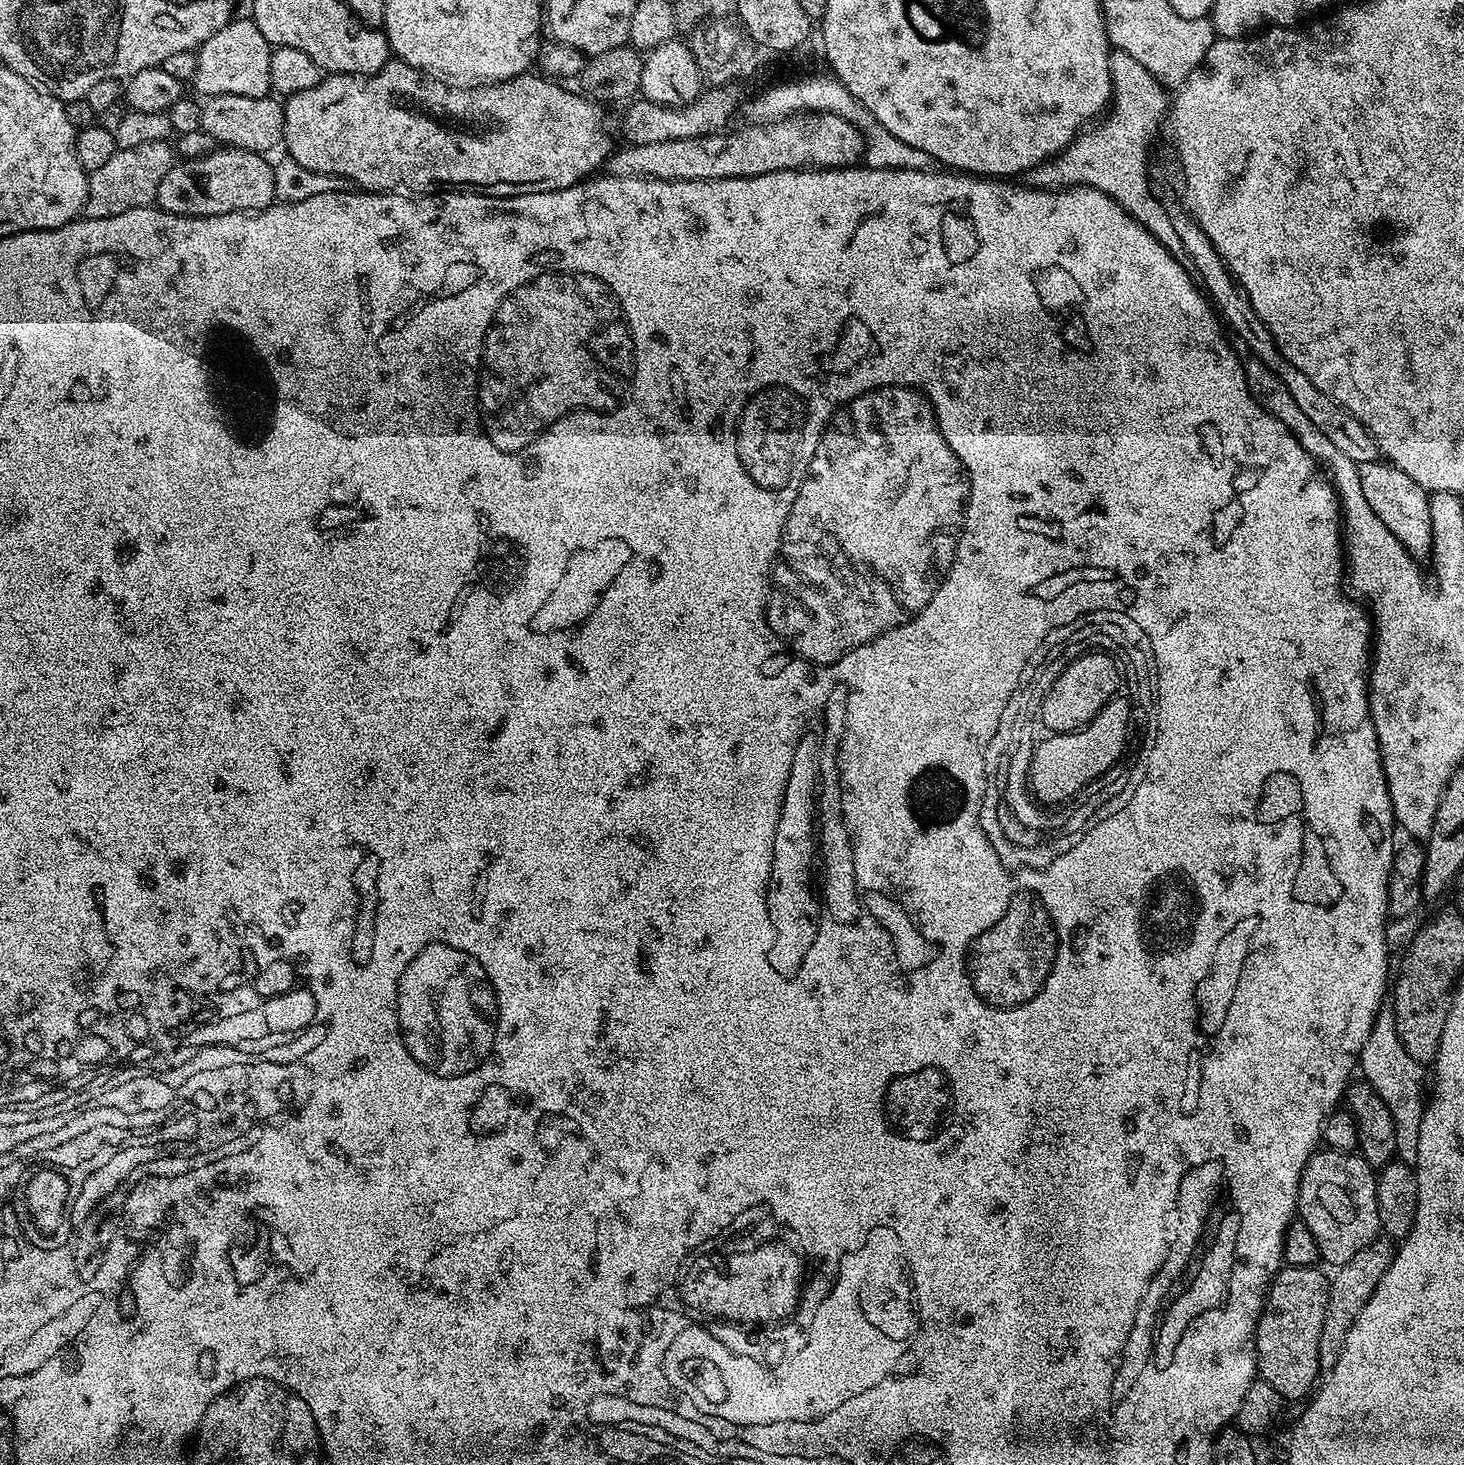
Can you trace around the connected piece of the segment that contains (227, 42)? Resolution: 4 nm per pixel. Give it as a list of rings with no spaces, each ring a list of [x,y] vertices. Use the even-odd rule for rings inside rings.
[[[233,18],[214,38],[206,38],[206,42],[201,44],[196,57],[198,66],[196,67],[196,79],[194,87],[201,92],[199,95],[204,98],[213,96],[225,96],[226,94],[238,94],[246,98],[262,98],[272,92],[272,79],[270,78],[270,58],[272,57],[273,45],[269,44],[266,38],[262,38],[262,30],[250,18]]]

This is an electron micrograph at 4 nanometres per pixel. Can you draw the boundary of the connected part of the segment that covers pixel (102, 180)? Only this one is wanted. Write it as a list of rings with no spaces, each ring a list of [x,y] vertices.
[[[168,140],[145,142],[134,149],[117,150],[98,170],[88,173],[88,193],[83,215],[94,218],[114,218],[114,214],[126,214],[126,210],[147,208],[158,194],[158,182],[166,178],[166,170],[174,163],[174,148]]]

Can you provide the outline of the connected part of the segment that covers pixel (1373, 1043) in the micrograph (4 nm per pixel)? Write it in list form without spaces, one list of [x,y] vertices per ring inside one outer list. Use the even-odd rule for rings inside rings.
[[[1385,1006],[1377,1011],[1370,1038],[1366,1038],[1360,1051],[1358,1068],[1364,1071],[1363,1079],[1366,1083],[1380,1095],[1382,1102],[1386,1102],[1390,1118],[1394,1118],[1397,1157],[1406,1164],[1415,1165],[1418,1158],[1418,1130],[1422,1126],[1426,1107],[1425,1065],[1406,1054],[1406,1046],[1402,1046],[1402,1038],[1398,1038],[1391,1007]]]

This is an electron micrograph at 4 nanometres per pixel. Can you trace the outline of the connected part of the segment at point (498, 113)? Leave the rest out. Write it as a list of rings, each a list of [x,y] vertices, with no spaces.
[[[389,59],[388,65],[375,72],[373,76],[355,76],[345,72],[325,75],[310,90],[302,90],[298,94],[287,97],[284,105],[284,138],[282,141],[287,155],[297,160],[307,170],[322,174],[345,176],[353,185],[369,192],[394,192],[407,190],[412,194],[436,194],[441,190],[475,190],[485,196],[521,196],[522,194],[538,194],[566,190],[570,186],[581,183],[597,170],[605,167],[606,161],[614,151],[614,143],[604,133],[604,120],[596,113],[597,105],[587,95],[579,91],[567,92],[559,88],[559,83],[545,78],[543,75],[525,74],[515,76],[512,80],[503,80],[500,84],[481,84],[479,88],[457,88],[441,82],[425,73],[419,72],[404,60]]]

